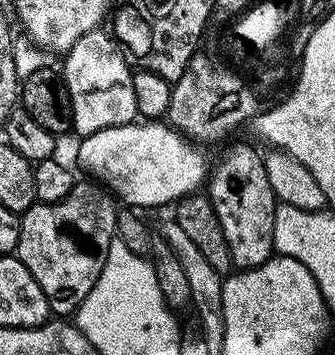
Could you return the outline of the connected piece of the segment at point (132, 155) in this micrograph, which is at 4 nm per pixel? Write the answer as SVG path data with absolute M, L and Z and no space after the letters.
M148 119L143 123L106 127L102 131L81 136L79 140L80 146L76 149L77 163L92 176L89 178L107 187L121 202L124 200L129 206L171 206L195 194L199 190L196 188L205 184L206 165L204 169L204 157L199 153L201 150L187 138L181 137L171 125L159 120Z

